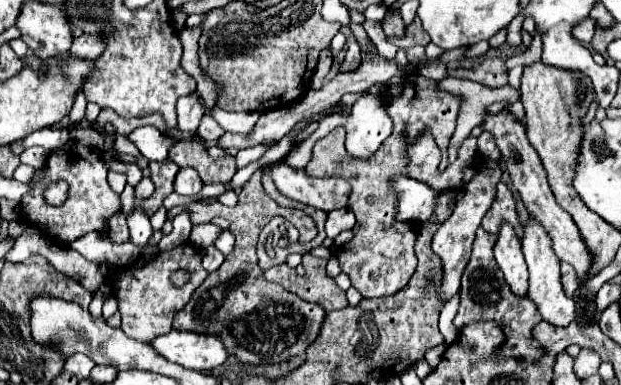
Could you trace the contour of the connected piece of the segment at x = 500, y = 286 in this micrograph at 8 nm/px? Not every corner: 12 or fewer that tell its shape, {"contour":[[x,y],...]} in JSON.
{"contour":[[477,230],[461,276],[457,330],[495,320],[507,336],[499,354],[537,360],[537,306],[519,298]]}

